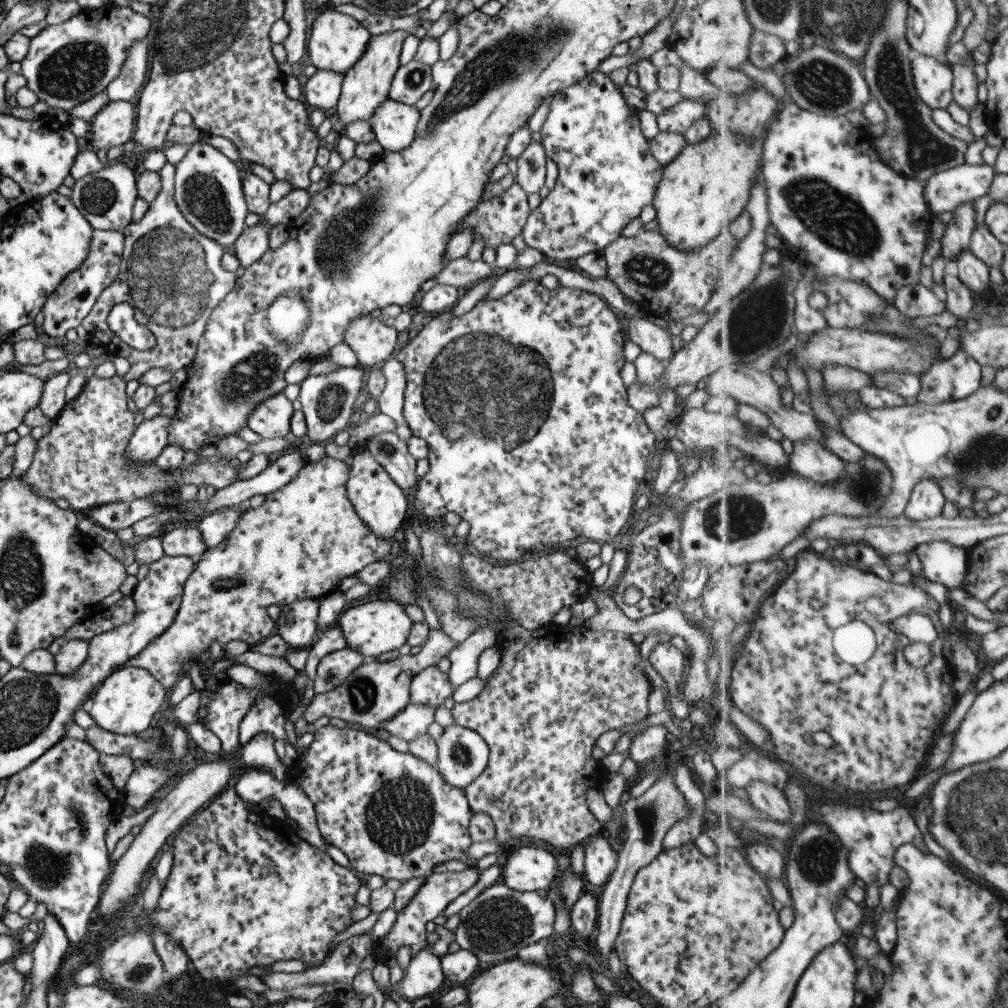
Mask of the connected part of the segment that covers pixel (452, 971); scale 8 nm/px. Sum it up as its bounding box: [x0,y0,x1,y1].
[441,949,480,984]

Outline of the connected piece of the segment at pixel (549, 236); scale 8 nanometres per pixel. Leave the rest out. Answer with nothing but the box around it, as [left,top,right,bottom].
[522,70,664,262]

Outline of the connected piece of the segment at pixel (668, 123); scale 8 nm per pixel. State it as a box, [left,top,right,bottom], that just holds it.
[656,98,708,135]

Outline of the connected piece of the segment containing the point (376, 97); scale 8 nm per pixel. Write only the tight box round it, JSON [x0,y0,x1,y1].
[336,30,408,125]

